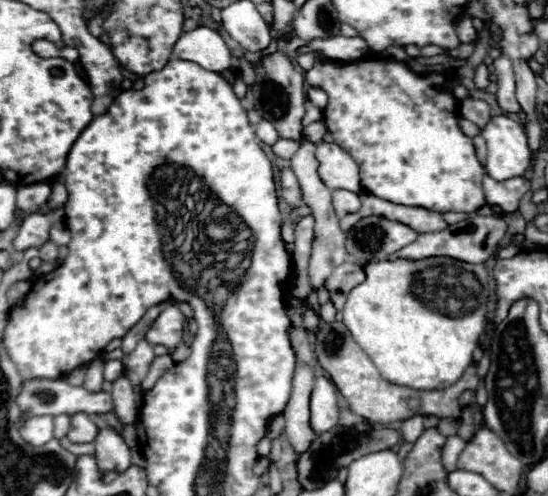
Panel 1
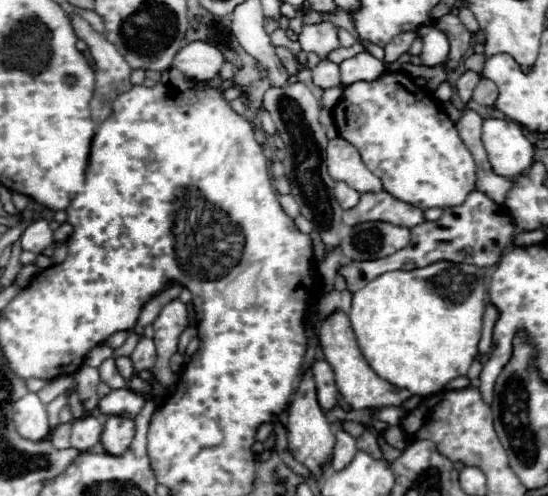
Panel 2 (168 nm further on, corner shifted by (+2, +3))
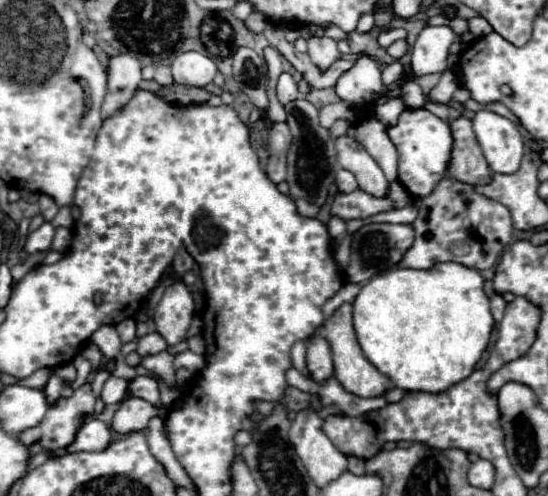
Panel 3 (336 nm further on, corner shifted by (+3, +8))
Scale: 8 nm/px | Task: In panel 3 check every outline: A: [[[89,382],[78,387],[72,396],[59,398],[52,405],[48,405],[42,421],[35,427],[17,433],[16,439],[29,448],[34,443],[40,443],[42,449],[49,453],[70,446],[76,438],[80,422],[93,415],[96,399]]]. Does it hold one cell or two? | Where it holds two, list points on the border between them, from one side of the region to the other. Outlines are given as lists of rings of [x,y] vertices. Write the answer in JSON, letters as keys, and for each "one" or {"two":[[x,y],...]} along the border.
{"A":"one"}

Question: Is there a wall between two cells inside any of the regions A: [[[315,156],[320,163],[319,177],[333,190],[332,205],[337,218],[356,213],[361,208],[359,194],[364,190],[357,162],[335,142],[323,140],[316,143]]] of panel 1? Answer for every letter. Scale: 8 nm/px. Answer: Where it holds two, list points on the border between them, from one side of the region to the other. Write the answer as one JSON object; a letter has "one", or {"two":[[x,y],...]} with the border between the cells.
{"A":{"two":[[333,190],[335,188],[345,188],[358,194]]}}

